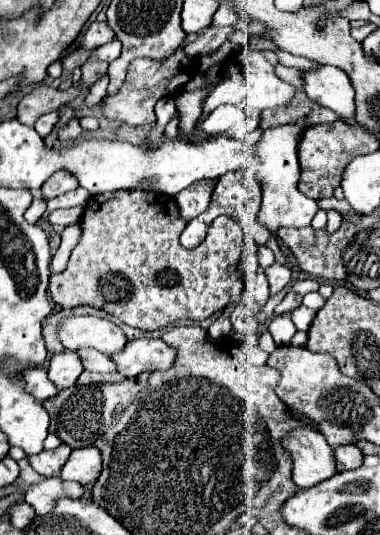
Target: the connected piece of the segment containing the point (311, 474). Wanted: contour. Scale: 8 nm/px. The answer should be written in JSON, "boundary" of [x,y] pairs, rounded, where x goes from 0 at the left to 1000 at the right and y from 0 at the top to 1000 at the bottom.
{"boundary":[[[774,802],[742,832],[763,843],[774,858],[768,899],[789,914],[837,907],[837,899],[868,895],[879,884],[879,839],[863,832],[858,817],[826,802]]]}

